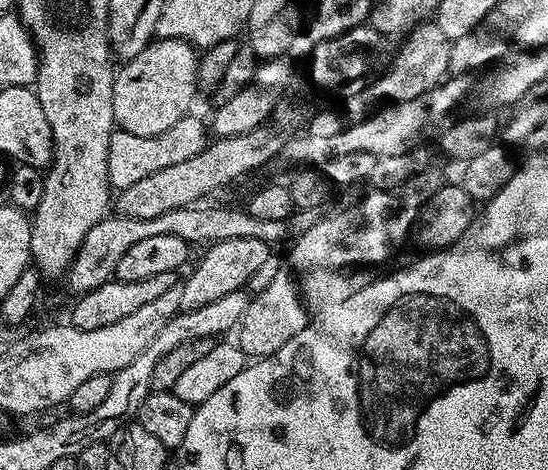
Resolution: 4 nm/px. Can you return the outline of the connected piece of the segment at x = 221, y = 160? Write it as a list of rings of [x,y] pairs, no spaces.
[[[270,124],[257,126],[239,135],[215,137],[206,149],[192,156],[192,160],[160,168],[160,172],[152,172],[152,176],[144,176],[144,180],[136,180],[136,184],[121,190],[116,198],[117,213],[124,218],[152,220],[152,216],[164,216],[164,212],[172,212],[174,208],[201,203],[209,199],[206,198],[209,194],[230,185],[260,166],[268,165],[274,157],[277,159],[282,153],[283,145],[282,131],[275,130]]]

